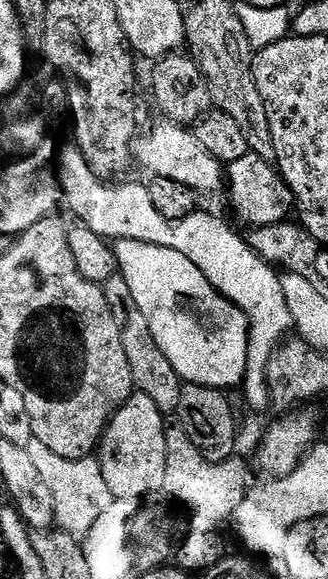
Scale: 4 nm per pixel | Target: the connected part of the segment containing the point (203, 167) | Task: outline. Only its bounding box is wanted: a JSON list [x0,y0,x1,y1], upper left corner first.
[133,121,227,191]

